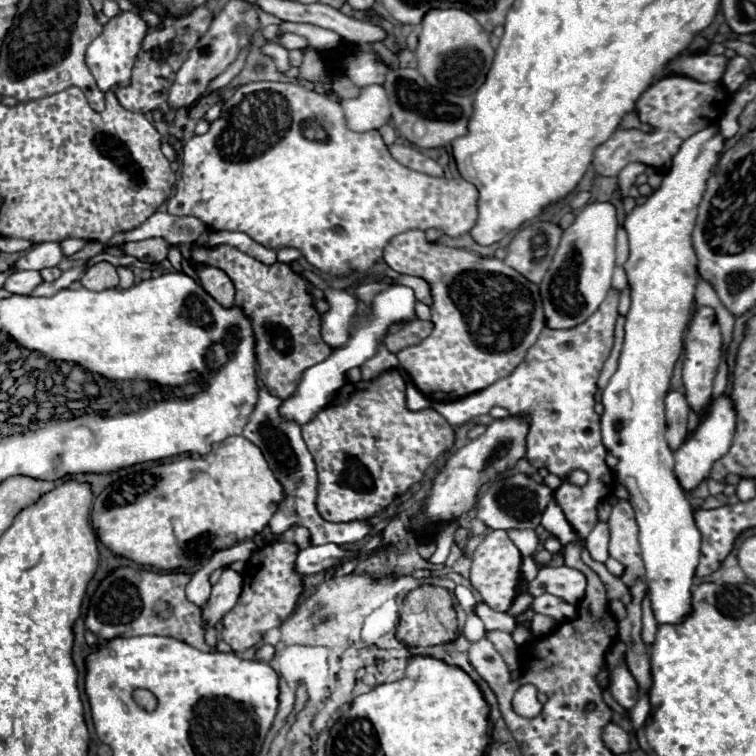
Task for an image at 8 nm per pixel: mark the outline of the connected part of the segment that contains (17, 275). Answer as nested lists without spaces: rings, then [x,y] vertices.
[[[18,270],[6,280],[6,290],[10,294],[32,294],[32,290],[42,282],[40,272],[34,270]]]

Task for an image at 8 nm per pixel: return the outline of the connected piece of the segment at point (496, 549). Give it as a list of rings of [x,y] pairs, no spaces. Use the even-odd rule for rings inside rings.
[[[494,530],[488,534],[482,544],[476,548],[472,556],[472,572],[470,572],[470,582],[472,588],[480,592],[482,600],[498,612],[506,612],[516,596],[516,584],[520,582],[520,562],[522,554],[514,546],[514,542],[508,538],[504,530]]]

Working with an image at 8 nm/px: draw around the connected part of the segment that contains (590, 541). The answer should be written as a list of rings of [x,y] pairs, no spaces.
[[[598,522],[594,526],[594,530],[588,534],[586,538],[586,548],[590,552],[590,556],[598,562],[606,562],[608,560],[608,542],[610,542],[610,530],[606,522]]]

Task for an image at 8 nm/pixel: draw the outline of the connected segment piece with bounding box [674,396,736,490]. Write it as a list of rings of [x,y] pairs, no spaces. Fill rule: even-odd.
[[[720,396],[714,404],[712,404],[712,410],[708,414],[702,414],[700,416],[700,424],[696,428],[696,432],[692,434],[692,438],[688,442],[684,442],[676,452],[674,452],[674,470],[676,470],[676,476],[682,484],[684,490],[692,490],[694,486],[698,486],[704,478],[710,476],[710,468],[712,464],[722,458],[730,444],[732,444],[732,438],[734,438],[734,424],[736,424],[736,414],[734,414],[734,408],[732,408],[732,402],[728,396]]]

